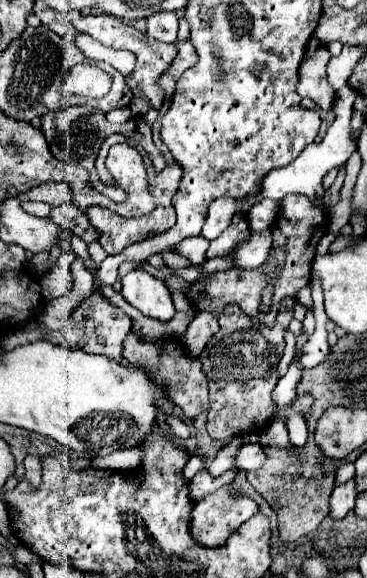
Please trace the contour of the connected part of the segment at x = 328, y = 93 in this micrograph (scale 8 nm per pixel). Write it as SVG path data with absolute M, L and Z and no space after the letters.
M318 48L314 56L310 56L300 66L298 94L302 98L312 98L318 108L332 110L334 106L334 88L326 80L326 64L330 60L330 52L326 48Z

